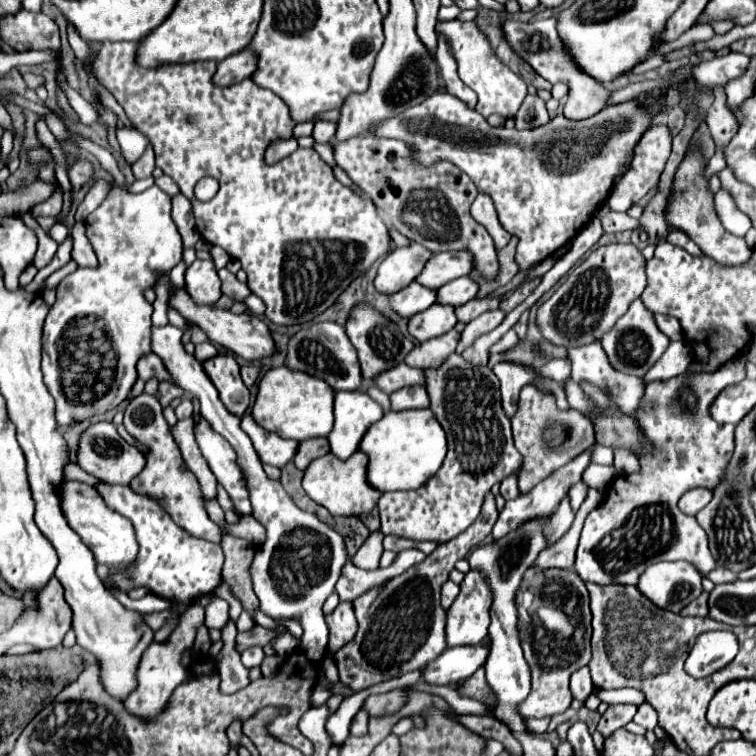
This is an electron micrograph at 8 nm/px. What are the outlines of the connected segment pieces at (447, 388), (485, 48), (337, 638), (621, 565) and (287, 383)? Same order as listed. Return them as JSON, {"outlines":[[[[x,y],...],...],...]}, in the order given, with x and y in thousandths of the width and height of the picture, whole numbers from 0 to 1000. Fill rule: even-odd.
{"outlines":[[[[598,467],[582,485],[561,488],[561,499],[571,528],[569,538],[590,567],[593,602],[582,626],[556,647],[508,652],[500,676],[508,708],[590,718],[630,689],[643,652],[656,639],[688,623],[690,602],[680,591],[675,554],[661,533],[661,504],[656,504],[648,485],[622,483]]],[[[608,25],[579,28],[577,46],[590,49],[593,60],[598,62],[595,67],[598,67],[603,86],[606,86],[606,102],[614,107],[614,112],[619,112],[632,126],[630,147],[640,155],[646,155],[651,149],[659,149],[669,157],[680,155],[683,147],[688,144],[693,128],[698,126],[696,110],[656,75],[646,49],[638,44],[632,30],[630,28],[608,28]]],[[[452,795],[439,811],[431,813],[431,827],[437,832],[434,861],[447,861],[452,853],[466,848],[471,837],[471,816],[463,795]]],[[[971,472],[947,493],[923,493],[921,499],[894,499],[889,504],[865,504],[852,515],[844,541],[836,546],[847,573],[860,583],[862,597],[844,602],[847,620],[833,628],[820,628],[804,657],[775,684],[767,721],[762,729],[762,758],[780,771],[841,774],[844,763],[860,745],[870,742],[915,742],[926,758],[947,750],[937,724],[937,710],[923,689],[897,673],[897,660],[918,644],[937,644],[943,651],[952,639],[955,623],[963,615],[971,594],[971,562],[952,562],[939,549],[939,536],[950,520],[987,501],[987,472]],[[899,504],[913,504],[926,525],[926,536],[915,552],[899,552],[884,541],[884,530],[894,525]]],[[[368,485],[368,488],[357,488],[347,499],[341,512],[344,515],[341,515],[339,533],[333,538],[333,549],[339,552],[339,557],[344,557],[344,562],[349,562],[349,567],[392,583],[431,578],[439,570],[442,515],[431,504],[399,491]]]]}

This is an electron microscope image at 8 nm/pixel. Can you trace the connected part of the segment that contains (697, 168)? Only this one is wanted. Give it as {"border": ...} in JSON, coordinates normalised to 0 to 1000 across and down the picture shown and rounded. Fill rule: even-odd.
{"border":[[[921,189],[899,213],[894,229],[892,229],[892,239],[889,239],[889,266],[881,271],[878,276],[878,290],[889,303],[897,303],[902,308],[907,308],[926,329],[931,337],[952,345],[952,348],[963,348],[963,351],[976,351],[979,345],[987,345],[995,337],[995,329],[987,324],[984,313],[974,313],[968,308],[963,308],[952,290],[950,282],[944,276],[944,255],[939,253],[939,242],[934,234],[934,221],[937,213],[931,210],[929,194],[926,189]]]}

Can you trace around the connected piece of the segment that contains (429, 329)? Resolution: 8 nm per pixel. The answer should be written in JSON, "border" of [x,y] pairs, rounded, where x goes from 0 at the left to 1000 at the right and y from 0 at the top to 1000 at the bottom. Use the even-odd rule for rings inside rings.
{"border":[[[574,401],[563,411],[550,414],[542,422],[540,438],[550,451],[558,454],[558,451],[566,451],[571,446],[593,440],[603,427],[606,427],[606,422],[603,422],[603,414],[601,414],[598,403]]]}

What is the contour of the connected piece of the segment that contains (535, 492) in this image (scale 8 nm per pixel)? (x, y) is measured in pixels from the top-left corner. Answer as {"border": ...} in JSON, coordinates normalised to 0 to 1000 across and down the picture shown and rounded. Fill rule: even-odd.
{"border":[[[778,594],[778,599],[770,599],[767,604],[762,604],[762,610],[751,612],[746,620],[738,620],[735,626],[728,626],[714,642],[709,642],[709,647],[704,647],[704,652],[688,655],[688,657],[680,660],[680,663],[669,663],[669,671],[664,673],[659,689],[656,689],[653,700],[651,700],[651,713],[659,716],[659,713],[664,713],[667,708],[672,708],[675,702],[685,700],[688,694],[693,694],[693,692],[698,692],[698,689],[714,684],[717,679],[730,679],[730,673],[735,673],[735,668],[741,665],[741,657],[746,657],[746,655],[751,652],[751,647],[770,634],[770,623],[772,623],[778,615],[780,615],[780,594]]]}

